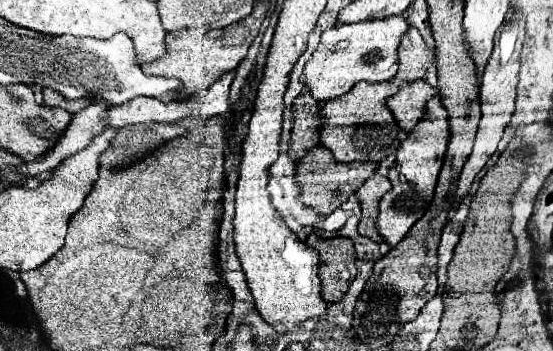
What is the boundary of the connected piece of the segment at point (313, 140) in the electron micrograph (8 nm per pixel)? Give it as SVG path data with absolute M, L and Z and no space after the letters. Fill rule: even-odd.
M292 130L292 156L296 160L304 158L308 154L310 148L318 146L320 144L320 136L318 136L318 130L312 132L312 130Z

